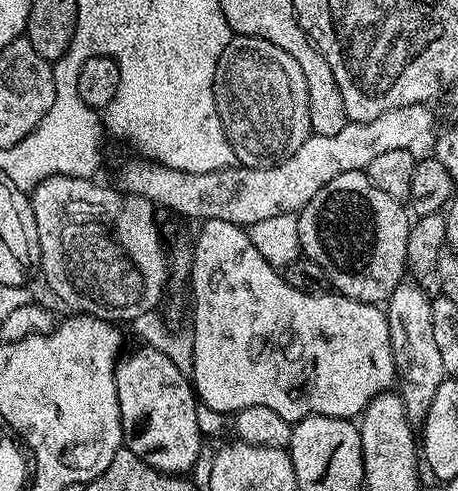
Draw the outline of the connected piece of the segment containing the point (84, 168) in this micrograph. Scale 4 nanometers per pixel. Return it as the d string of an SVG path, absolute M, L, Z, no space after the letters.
M72 49L63 57L54 60L53 76L55 77L55 101L40 125L45 127L45 171L51 176L73 176L76 179L90 179L96 176L95 171L101 159L101 143L105 138L103 121L100 114L91 109L79 97L79 74L83 64L91 57L77 59Z

